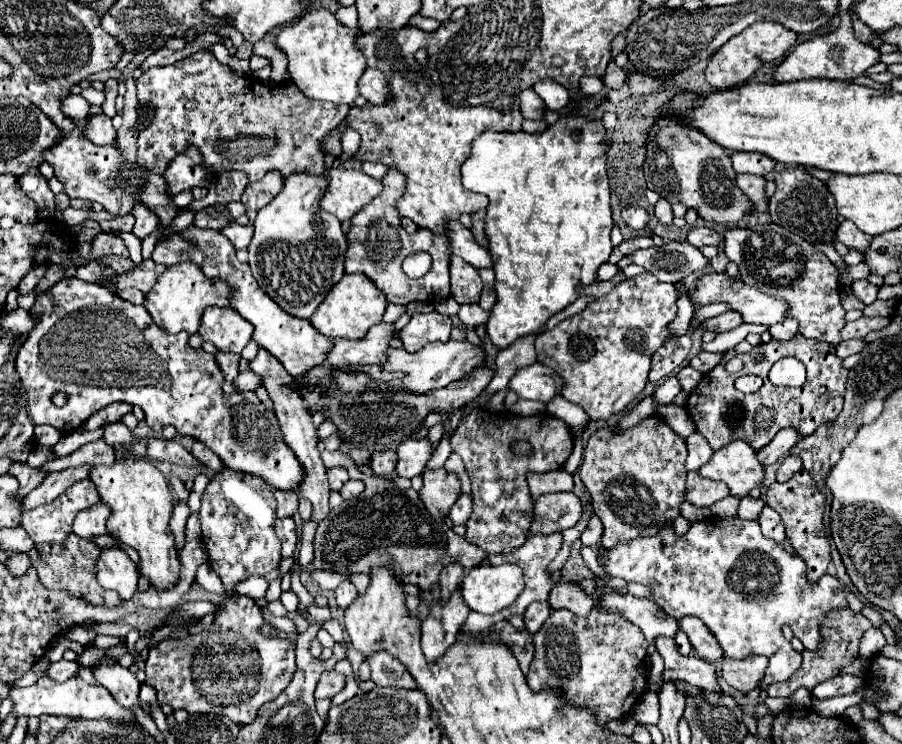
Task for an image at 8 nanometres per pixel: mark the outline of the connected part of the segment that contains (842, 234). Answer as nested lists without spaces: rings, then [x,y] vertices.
[[[844,220],[838,228],[836,228],[836,234],[834,234],[834,242],[842,242],[846,246],[854,246],[856,250],[864,252],[866,246],[870,244],[872,236],[870,234],[864,234],[862,230],[858,230],[852,222]]]

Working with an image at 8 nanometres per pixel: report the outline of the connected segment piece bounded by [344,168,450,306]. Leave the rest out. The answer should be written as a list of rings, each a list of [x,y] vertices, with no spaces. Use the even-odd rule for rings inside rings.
[[[388,168],[388,174],[382,180],[384,190],[360,212],[354,214],[352,228],[348,232],[348,252],[346,252],[346,272],[364,272],[376,288],[386,296],[386,302],[392,304],[410,304],[410,302],[438,302],[450,296],[450,282],[448,282],[448,260],[450,248],[446,246],[444,234],[434,234],[428,230],[416,230],[408,234],[400,226],[400,216],[394,208],[396,200],[404,194],[406,180],[396,168]],[[414,252],[428,252],[432,256],[432,268],[426,276],[412,280],[402,272],[404,254]]]

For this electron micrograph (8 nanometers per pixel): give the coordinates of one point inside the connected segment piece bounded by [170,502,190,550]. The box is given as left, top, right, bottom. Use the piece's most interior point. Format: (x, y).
(180, 515)

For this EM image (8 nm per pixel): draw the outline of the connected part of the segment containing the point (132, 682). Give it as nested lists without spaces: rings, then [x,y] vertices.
[[[104,660],[94,668],[94,676],[118,704],[126,708],[140,706],[146,716],[152,716],[152,708],[138,696],[140,682],[128,668],[120,668],[114,660]]]

